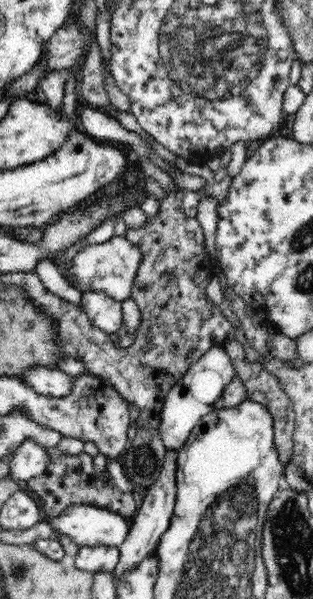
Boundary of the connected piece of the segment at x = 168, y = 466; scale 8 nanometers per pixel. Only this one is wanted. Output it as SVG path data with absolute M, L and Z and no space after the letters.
M167 450L163 469L159 474L158 480L148 487L143 503L138 506L135 515L131 518L129 535L127 535L125 541L121 544L119 561L112 571L115 583L123 577L123 573L135 569L141 561L154 554L161 535L170 526L176 501L176 460L178 455L179 451L177 450Z

